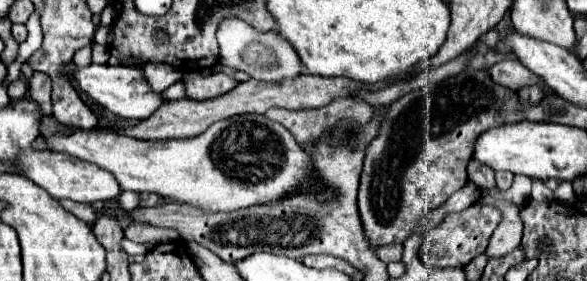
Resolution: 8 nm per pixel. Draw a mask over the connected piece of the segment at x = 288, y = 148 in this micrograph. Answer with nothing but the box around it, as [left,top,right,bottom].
[39,114,313,212]

